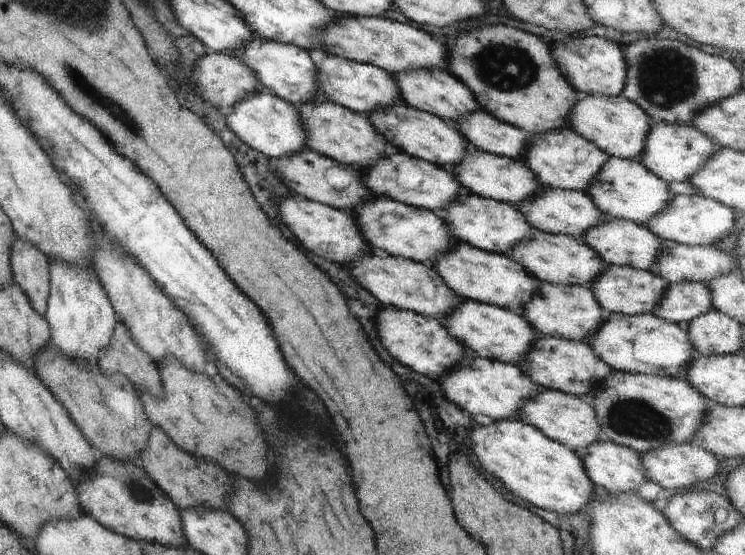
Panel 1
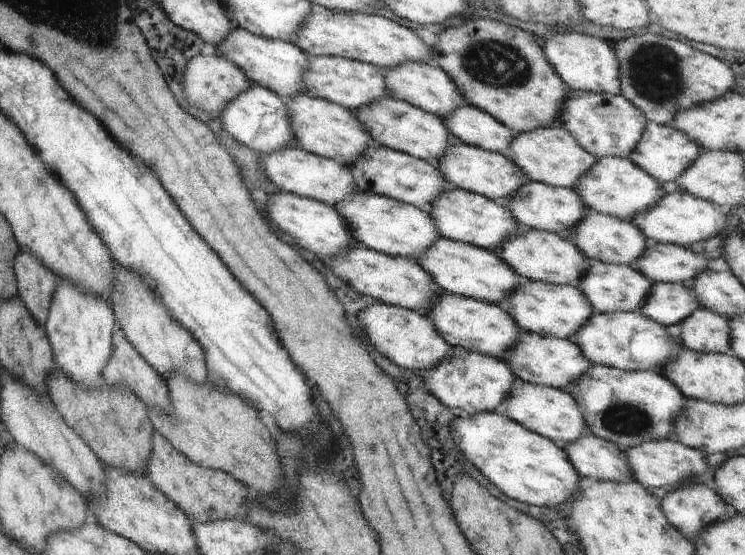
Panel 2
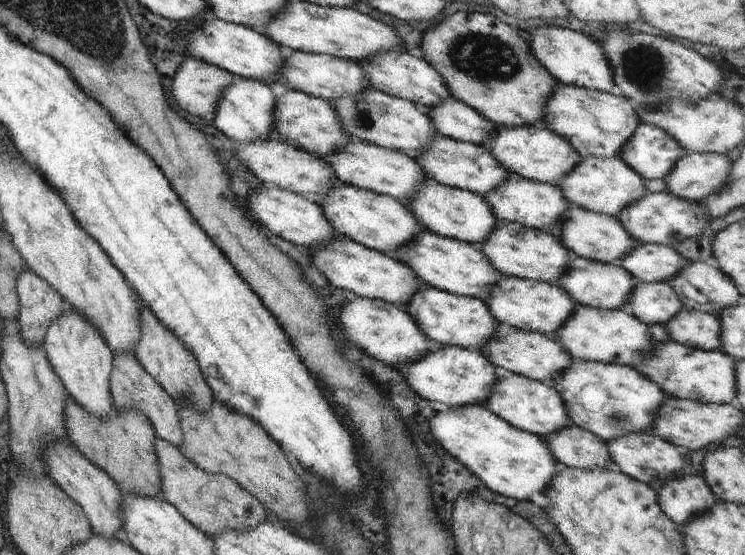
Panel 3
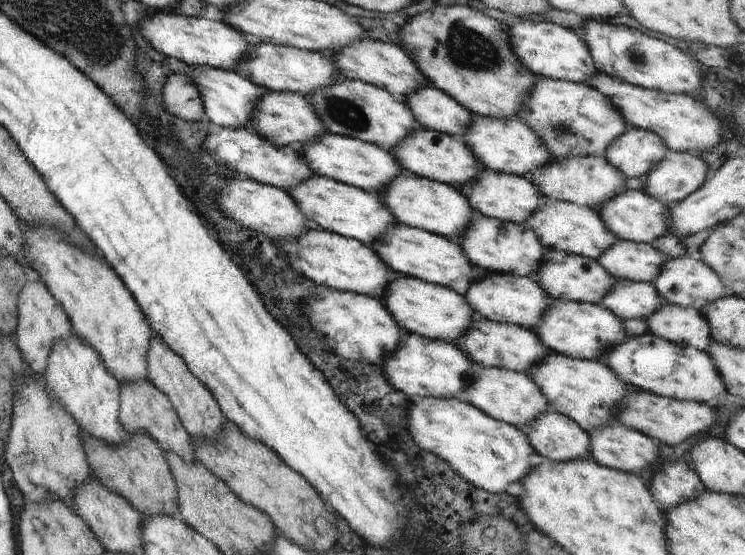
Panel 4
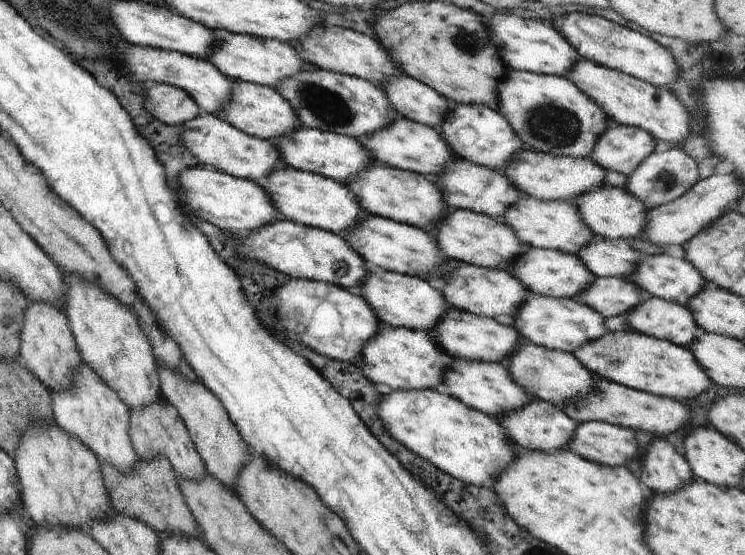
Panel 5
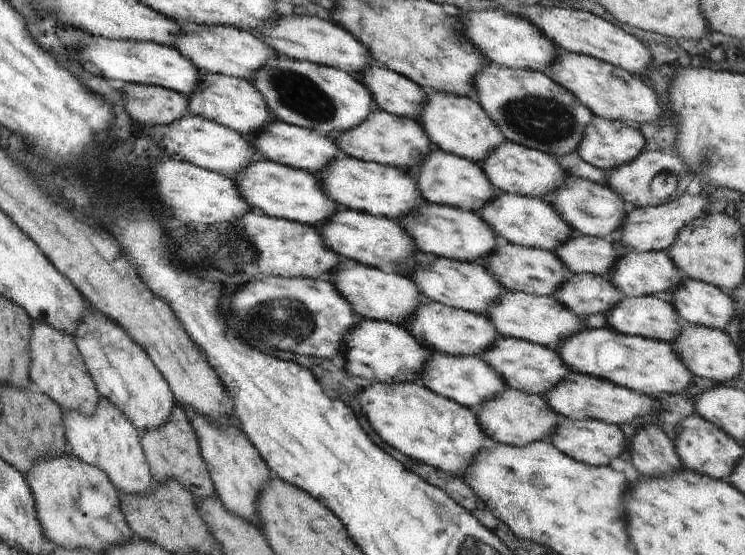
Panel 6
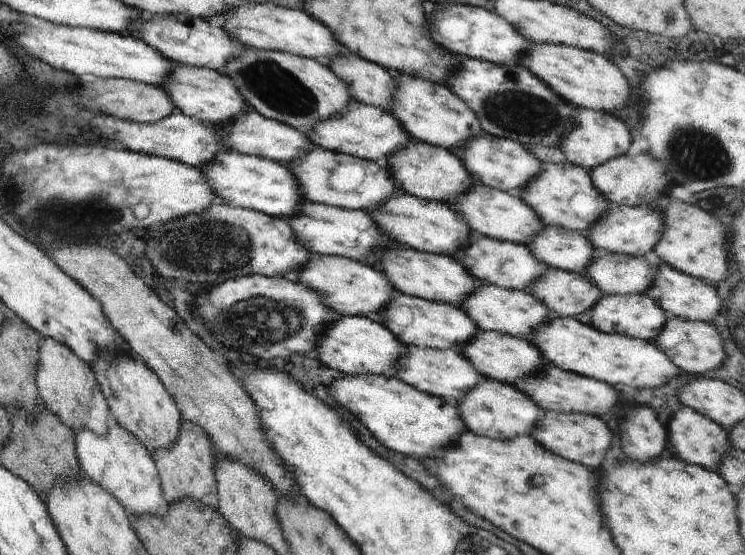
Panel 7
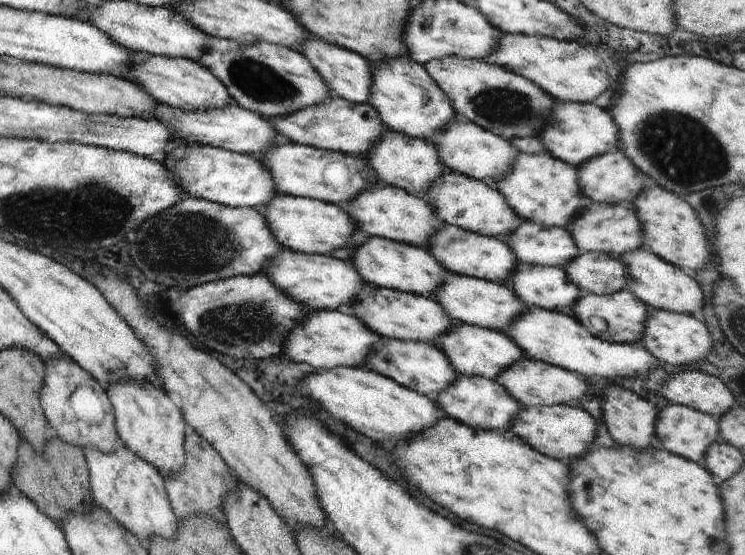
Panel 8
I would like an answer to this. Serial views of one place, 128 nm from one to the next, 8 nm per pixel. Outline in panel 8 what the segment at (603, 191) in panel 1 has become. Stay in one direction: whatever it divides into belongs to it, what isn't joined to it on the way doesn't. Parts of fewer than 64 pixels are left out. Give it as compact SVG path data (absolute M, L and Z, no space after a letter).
M458 115L436 131L428 142L436 147L439 159L446 168L454 172L458 171L464 176L491 183L511 167L519 152L509 140L504 140L501 136L484 130L479 124Z

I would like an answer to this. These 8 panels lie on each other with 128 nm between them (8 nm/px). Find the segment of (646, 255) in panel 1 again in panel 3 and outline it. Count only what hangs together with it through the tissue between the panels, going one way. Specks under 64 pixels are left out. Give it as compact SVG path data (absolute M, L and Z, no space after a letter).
M569 203L562 216L562 222L552 224L548 231L552 235L557 234L560 242L573 256L600 263L617 263L624 256L628 256L628 252L632 252L632 248L636 246L636 240L624 230L617 217L596 213Z

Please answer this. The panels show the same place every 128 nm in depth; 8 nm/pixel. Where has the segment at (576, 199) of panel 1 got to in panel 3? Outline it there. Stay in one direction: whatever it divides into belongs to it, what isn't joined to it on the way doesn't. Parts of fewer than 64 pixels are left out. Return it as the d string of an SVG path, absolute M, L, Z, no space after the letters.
M510 176L508 180L504 180L504 184L488 192L485 198L499 221L517 222L524 227L547 231L552 224L562 222L562 216L568 208L568 200L558 186L518 178L518 176Z

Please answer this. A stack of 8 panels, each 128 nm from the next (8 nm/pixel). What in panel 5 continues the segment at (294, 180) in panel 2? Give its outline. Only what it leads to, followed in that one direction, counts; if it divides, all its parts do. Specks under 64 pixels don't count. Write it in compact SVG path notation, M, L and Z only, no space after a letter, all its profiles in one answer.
M210 114L196 116L194 120L180 125L178 130L184 138L186 148L198 158L199 165L203 167L226 172L234 177L262 182L274 170L286 166L274 141L249 136L217 116L210 116Z

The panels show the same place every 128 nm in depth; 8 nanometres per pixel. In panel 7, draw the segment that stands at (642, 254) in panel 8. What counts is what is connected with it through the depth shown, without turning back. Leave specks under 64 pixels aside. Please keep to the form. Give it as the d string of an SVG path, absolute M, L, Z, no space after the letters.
M665 263L662 266L658 266L656 274L654 274L655 282L652 282L652 286L648 288L648 294L652 300L656 300L656 303L666 315L684 318L692 321L714 323L714 320L720 314L722 300L717 295L716 288L712 284L706 284L702 280L684 274L684 272L678 272L674 268L670 268Z

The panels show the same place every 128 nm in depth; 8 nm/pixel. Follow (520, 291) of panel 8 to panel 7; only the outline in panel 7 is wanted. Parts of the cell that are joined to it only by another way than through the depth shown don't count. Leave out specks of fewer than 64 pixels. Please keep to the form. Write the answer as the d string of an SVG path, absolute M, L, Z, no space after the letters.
M551 267L540 276L540 280L534 280L532 288L528 290L559 317L575 318L576 315L590 310L604 296L602 290L584 273L562 271Z

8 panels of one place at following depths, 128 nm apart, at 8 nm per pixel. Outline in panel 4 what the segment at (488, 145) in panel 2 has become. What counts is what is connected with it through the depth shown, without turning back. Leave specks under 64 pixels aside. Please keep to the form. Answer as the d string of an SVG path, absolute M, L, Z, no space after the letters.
M431 85L418 88L403 99L420 127L461 138L472 124L472 113L442 90Z

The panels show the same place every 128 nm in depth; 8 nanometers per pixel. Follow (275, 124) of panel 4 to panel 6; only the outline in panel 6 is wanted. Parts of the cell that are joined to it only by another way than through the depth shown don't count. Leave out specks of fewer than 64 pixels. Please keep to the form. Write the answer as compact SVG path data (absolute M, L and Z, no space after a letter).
M200 72L200 74L199 85L189 94L189 97L186 97L189 112L193 115L200 115L206 120L217 122L241 135L251 136L260 132L268 121L274 120L267 111L263 96L246 79L209 72Z

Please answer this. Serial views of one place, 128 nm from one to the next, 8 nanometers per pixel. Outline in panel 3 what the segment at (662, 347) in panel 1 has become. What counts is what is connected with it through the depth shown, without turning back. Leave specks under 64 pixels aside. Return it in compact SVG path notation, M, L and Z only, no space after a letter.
M576 303L576 310L574 316L568 318L558 331L558 340L562 342L562 346L568 350L568 354L572 356L573 360L577 361L592 361L604 364L616 364L622 366L632 367L636 364L636 360L644 354L650 354L654 350L655 340L649 332L650 326L644 324L636 318L631 316L623 309L619 310L602 310L596 308L586 307Z

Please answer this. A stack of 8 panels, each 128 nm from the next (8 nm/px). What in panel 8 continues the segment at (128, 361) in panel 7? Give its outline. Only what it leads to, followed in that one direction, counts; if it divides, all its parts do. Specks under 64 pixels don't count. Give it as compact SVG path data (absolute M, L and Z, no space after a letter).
M152 383L109 384L106 390L115 412L115 429L124 444L163 476L177 475L185 463L184 443L189 432L177 400Z

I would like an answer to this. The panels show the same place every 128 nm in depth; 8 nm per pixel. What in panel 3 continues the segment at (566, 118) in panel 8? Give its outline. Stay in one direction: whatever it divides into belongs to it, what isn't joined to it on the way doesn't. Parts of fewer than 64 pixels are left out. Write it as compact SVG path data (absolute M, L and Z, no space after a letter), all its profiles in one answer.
M639 123L620 156L634 172L650 180L666 178L684 153L684 148L668 132Z

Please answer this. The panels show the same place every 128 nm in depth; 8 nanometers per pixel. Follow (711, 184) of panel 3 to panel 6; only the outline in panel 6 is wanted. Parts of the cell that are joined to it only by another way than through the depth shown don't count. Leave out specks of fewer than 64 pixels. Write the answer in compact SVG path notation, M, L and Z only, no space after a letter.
M652 146L642 150L634 160L608 171L607 183L630 208L653 207L676 200L684 194L693 176L687 164L674 151L663 151Z

